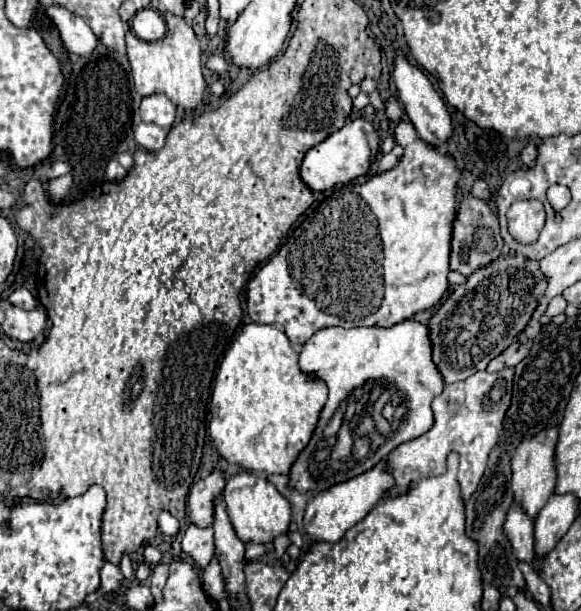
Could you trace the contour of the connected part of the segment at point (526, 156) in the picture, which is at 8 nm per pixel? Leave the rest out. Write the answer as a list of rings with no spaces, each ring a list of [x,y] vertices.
[[[530,141],[522,151],[520,151],[520,159],[524,165],[532,167],[536,165],[536,145],[540,145],[540,141]]]

